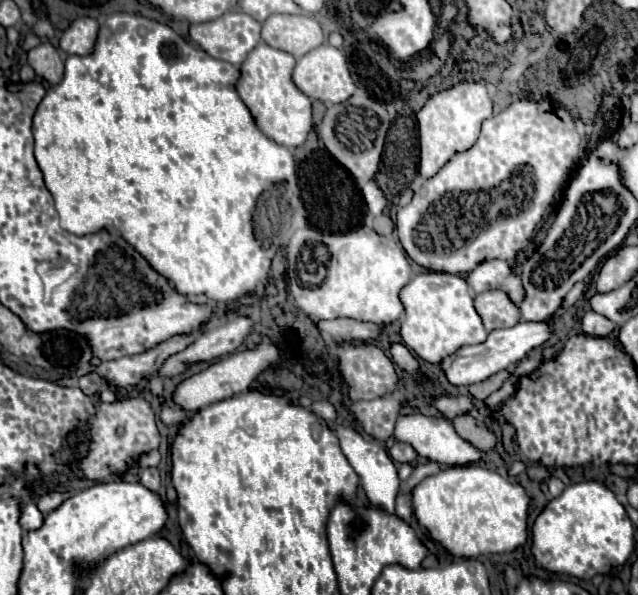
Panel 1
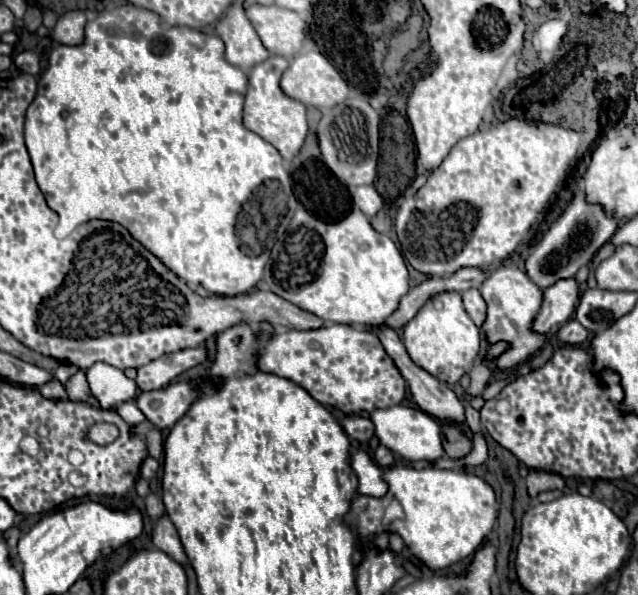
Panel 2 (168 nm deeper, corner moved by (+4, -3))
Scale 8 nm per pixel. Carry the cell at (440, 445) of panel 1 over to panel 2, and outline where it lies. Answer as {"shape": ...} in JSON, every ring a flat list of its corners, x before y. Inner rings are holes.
{"shape":[[394,405,390,409,376,409,376,411,372,411,368,415,368,419,374,425,374,433,376,433,378,441,384,447,388,447,390,451,394,451,400,457,404,457,404,459,410,459,410,461,422,461,422,459,434,461,434,459,444,455,440,427,438,427,436,419,430,417,428,413,420,411,420,409]]}

